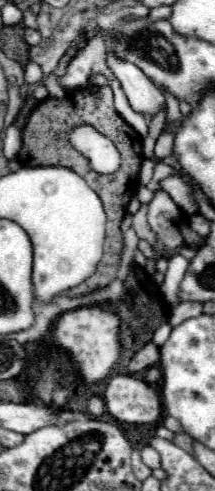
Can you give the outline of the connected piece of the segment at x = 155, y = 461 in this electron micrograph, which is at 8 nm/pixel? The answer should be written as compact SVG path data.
M143 445L139 451L141 451L141 459L143 459L143 463L147 467L151 467L151 469L161 467L161 457L159 457L159 453L151 445Z

